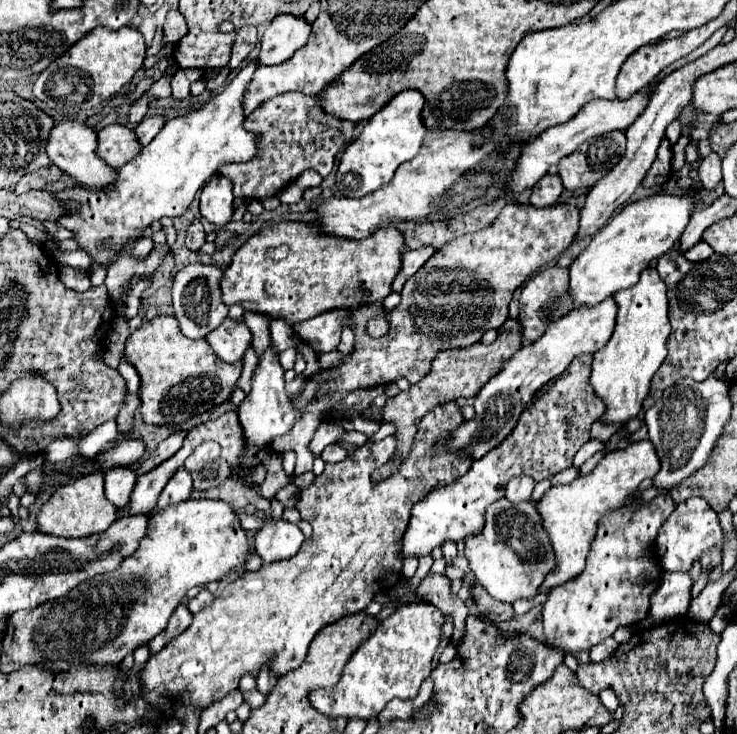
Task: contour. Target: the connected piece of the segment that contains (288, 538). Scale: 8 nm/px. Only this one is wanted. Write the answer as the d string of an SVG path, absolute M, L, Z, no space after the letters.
M278 519L278 521L266 523L258 531L254 547L264 563L274 563L274 561L284 561L294 557L302 541L304 541L304 535L298 529L298 525L286 519Z

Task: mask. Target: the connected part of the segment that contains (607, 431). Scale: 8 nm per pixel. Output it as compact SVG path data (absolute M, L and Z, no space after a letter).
M596 421L596 423L592 425L592 429L590 429L590 437L606 443L618 429L622 429L622 427L602 427L602 425Z

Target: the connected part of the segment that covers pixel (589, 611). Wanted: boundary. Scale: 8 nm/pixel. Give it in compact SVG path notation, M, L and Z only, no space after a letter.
M658 495L644 507L632 507L628 503L618 511L618 515L602 519L602 527L598 527L584 573L578 579L570 579L568 583L554 587L544 603L542 615L546 645L564 653L590 651L618 627L630 627L632 623L638 623L638 619L646 617L650 595L662 579L656 561L652 561L652 549L646 551L646 545L654 541L658 527L662 527L674 507L676 503L670 495Z

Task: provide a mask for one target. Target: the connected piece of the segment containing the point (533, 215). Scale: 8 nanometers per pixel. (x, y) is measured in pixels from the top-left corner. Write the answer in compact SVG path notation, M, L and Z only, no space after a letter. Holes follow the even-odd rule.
M508 203L490 227L460 235L440 247L420 271L406 281L398 307L384 309L380 305L364 305L350 311L346 325L350 325L354 333L354 349L344 355L342 365L316 371L304 381L304 387L290 397L292 405L300 411L300 419L286 435L272 439L268 449L272 453L294 451L298 455L296 475L312 471L314 453L310 451L310 441L314 431L330 419L334 407L340 405L348 393L388 385L400 377L414 385L430 371L440 351L470 347L480 341L484 331L498 329L508 319L512 293L540 269L552 265L552 261L574 243L578 229L578 205L558 203L540 209L530 203ZM376 317L386 319L390 325L388 333L378 339L366 331L368 321Z

